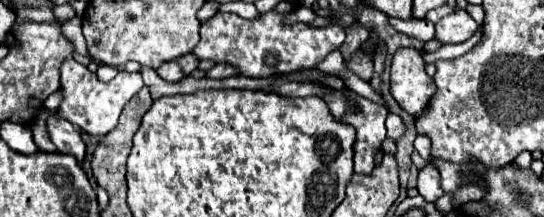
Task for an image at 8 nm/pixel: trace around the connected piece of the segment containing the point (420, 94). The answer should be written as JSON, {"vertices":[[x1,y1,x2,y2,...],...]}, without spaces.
{"vertices":[[415,47,397,49,391,63,391,93,413,117,423,113,423,107,435,93,435,83,425,73,423,51]]}

